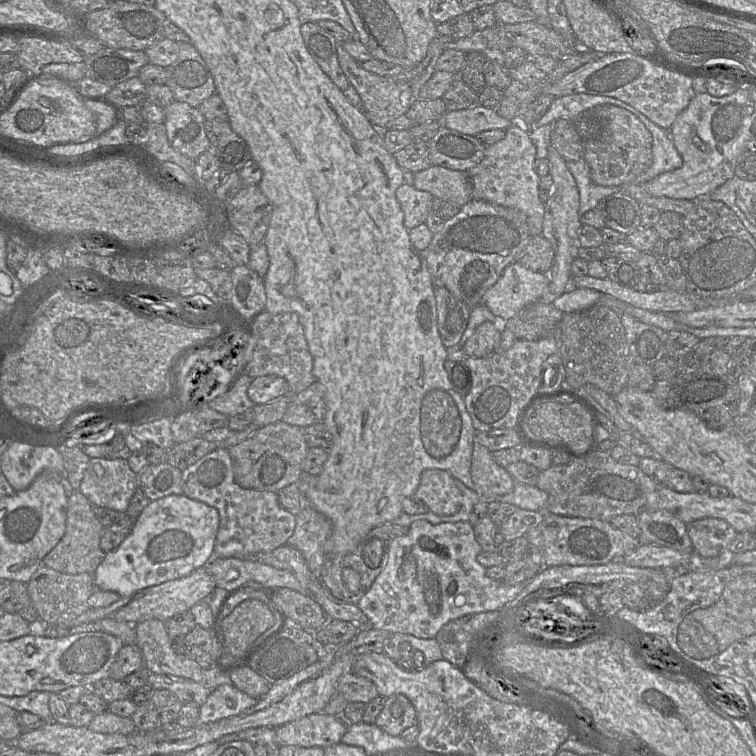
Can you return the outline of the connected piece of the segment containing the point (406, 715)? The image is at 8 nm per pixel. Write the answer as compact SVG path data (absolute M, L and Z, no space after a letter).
M393 694L385 698L375 724L391 736L400 736L406 728L416 724L415 708L404 695Z

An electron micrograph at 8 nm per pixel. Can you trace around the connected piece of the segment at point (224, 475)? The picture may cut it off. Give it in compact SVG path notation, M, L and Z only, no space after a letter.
M218 447L182 471L183 494L216 508L220 522L214 557L250 559L257 553L272 551L292 536L296 516L284 509L278 494L241 487L234 478L229 449Z

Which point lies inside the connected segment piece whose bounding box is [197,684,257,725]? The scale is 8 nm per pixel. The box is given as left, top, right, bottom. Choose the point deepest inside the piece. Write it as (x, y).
(225, 701)

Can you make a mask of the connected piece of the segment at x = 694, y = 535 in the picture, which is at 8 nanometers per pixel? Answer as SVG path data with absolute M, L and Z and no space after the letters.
M703 518L688 524L688 534L693 543L693 551L701 558L713 558L723 551L731 551L729 545L737 533L729 523L717 518Z

